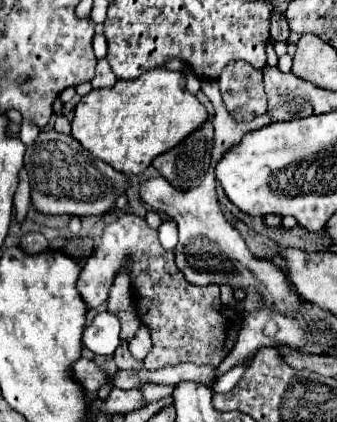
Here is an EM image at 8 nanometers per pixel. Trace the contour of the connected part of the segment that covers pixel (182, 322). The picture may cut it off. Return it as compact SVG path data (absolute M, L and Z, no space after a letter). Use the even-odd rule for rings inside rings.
M123 214L115 222L105 226L101 242L85 262L77 282L77 288L87 306L97 308L109 298L109 288L127 260L131 260L131 288L135 292L135 300L139 300L139 304L135 304L137 314L141 324L149 328L153 340L153 348L143 360L145 368L157 370L181 362L207 364L213 368L219 366L223 358L233 350L243 318L237 310L221 304L215 284L195 286L185 280L175 264L175 252L165 250L159 244L157 232L149 228L145 218Z

